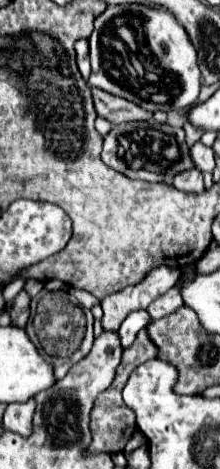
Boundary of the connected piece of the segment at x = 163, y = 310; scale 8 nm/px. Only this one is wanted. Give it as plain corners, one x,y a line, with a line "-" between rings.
170,289
148,307
148,313
152,319
160,319
168,313
174,313
178,307
182,307
182,297
178,295
178,289

